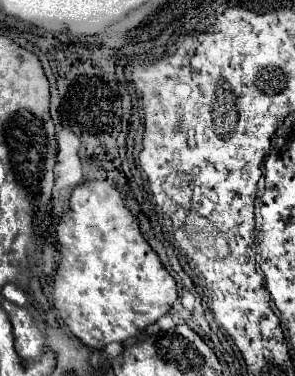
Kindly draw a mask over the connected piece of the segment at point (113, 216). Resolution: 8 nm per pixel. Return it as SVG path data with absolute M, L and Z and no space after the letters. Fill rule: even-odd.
M87 180L73 188L69 210L57 226L59 264L53 300L63 322L85 346L101 350L109 342L135 342L145 328L167 314L177 300L177 284L143 238L137 218L107 180Z

